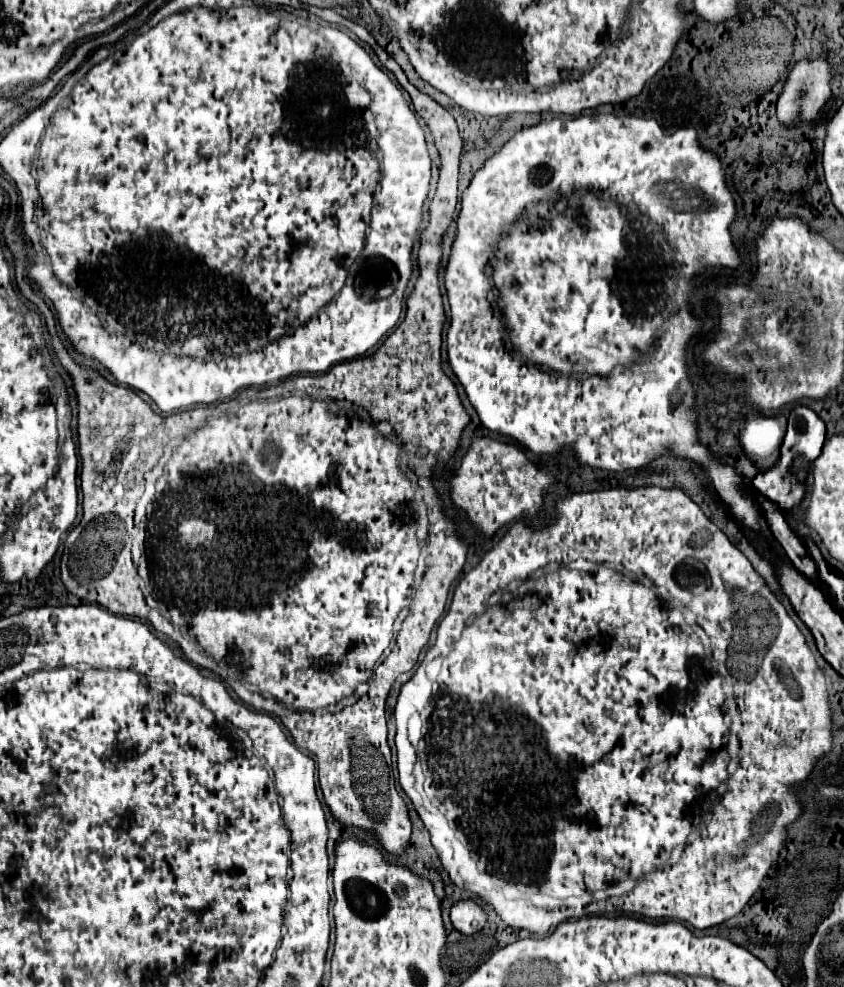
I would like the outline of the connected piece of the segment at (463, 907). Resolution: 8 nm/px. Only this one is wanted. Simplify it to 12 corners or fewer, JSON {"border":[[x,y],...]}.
{"border":[[459,900],[451,922],[461,934],[475,934],[487,914],[479,902]]}

